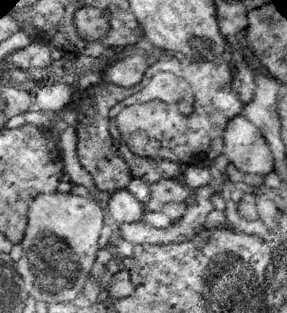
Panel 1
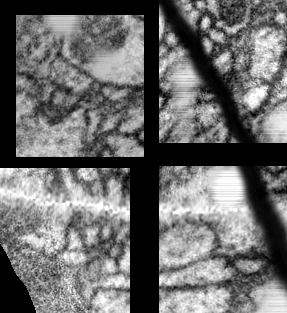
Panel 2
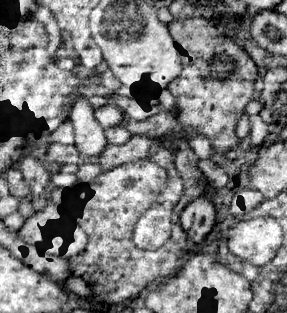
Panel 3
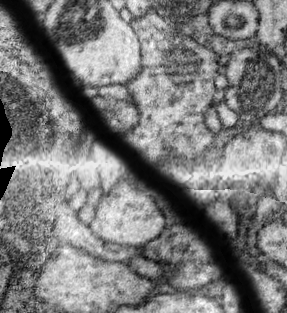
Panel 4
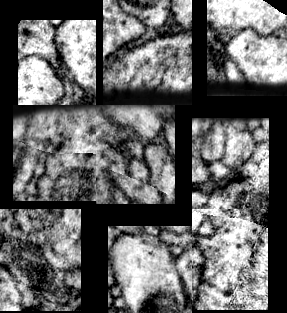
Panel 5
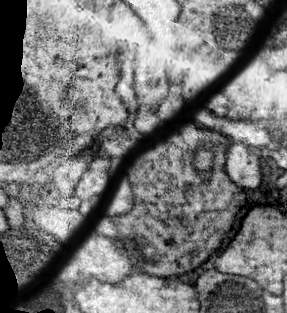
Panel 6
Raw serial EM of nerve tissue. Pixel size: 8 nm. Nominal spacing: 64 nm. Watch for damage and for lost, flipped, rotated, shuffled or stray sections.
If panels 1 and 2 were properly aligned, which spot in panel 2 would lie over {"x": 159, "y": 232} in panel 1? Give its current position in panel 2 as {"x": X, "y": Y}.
{"x": 101, "y": 148}

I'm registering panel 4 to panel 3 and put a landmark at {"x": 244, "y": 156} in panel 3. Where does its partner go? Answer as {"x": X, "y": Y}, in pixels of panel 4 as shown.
{"x": 215, "y": 152}

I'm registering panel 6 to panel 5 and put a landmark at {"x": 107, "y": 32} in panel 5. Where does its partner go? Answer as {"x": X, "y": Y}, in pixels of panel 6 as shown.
{"x": 249, "y": 249}

